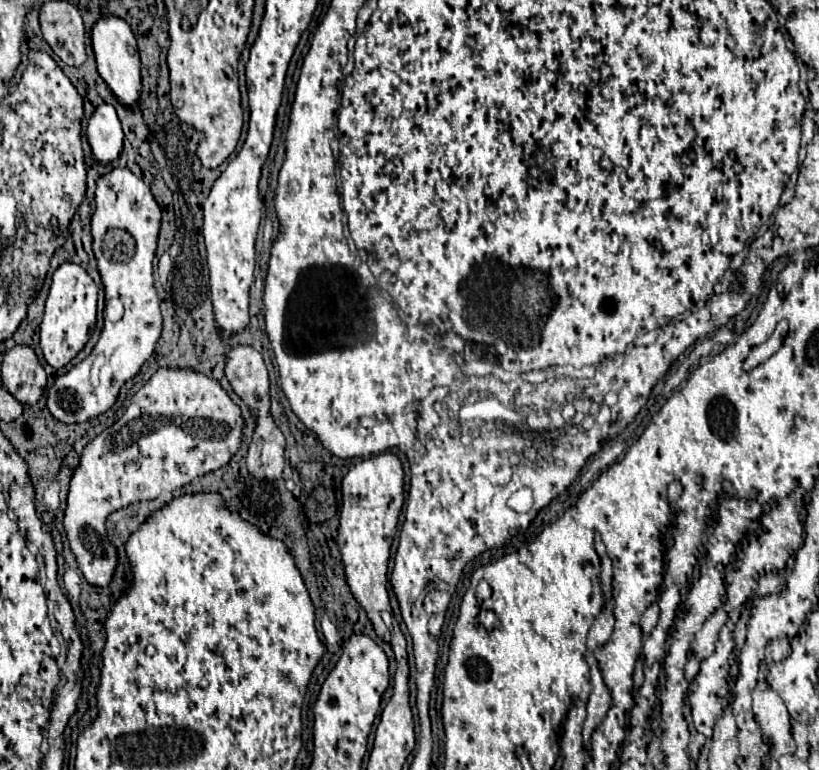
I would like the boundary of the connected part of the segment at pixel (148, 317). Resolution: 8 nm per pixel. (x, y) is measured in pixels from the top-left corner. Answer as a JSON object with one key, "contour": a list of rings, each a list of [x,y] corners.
{"contour":[[[115,167],[109,173],[101,175],[97,181],[95,189],[95,213],[91,217],[91,235],[93,235],[93,253],[97,259],[97,267],[103,279],[105,287],[105,297],[117,297],[123,303],[123,317],[119,321],[105,321],[105,327],[101,331],[101,337],[93,351],[77,363],[73,369],[67,373],[59,375],[51,389],[47,389],[47,409],[49,413],[61,421],[61,423],[81,423],[91,417],[101,415],[107,411],[117,395],[119,389],[123,387],[125,381],[129,381],[141,365],[149,359],[149,355],[155,349],[155,343],[161,335],[161,309],[159,309],[159,297],[153,287],[153,271],[151,271],[151,261],[155,257],[157,249],[157,235],[159,235],[159,225],[161,225],[161,211],[159,205],[155,203],[151,189],[143,183],[143,179],[135,177],[129,169]]]}

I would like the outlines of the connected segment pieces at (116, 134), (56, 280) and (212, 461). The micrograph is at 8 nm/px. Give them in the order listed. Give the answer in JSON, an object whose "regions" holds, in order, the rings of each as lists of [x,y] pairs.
{"regions":[[[[101,103],[87,123],[87,139],[99,163],[111,163],[123,149],[123,131],[111,103]]],[[[63,263],[53,273],[51,289],[45,301],[43,321],[41,321],[41,339],[39,347],[43,351],[45,361],[59,369],[67,365],[89,341],[89,335],[95,327],[95,311],[97,311],[97,285],[89,277],[89,273],[75,263]]],[[[159,367],[151,379],[133,395],[129,407],[111,427],[103,429],[97,437],[93,437],[81,451],[79,465],[73,469],[67,507],[63,515],[63,527],[69,539],[71,553],[77,559],[79,571],[91,585],[105,587],[111,581],[113,569],[117,565],[117,551],[111,545],[105,519],[123,507],[129,507],[137,501],[157,499],[163,491],[171,493],[189,485],[195,477],[203,477],[209,471],[215,471],[229,463],[229,459],[239,451],[243,441],[245,421],[241,417],[239,405],[231,401],[227,391],[219,385],[219,381],[197,373],[191,367],[171,369]]]]}

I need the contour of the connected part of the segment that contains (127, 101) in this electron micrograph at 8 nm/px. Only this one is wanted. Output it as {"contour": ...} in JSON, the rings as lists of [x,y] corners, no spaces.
{"contour":[[[107,15],[105,19],[97,19],[97,23],[91,29],[91,45],[97,59],[97,71],[103,77],[103,81],[109,85],[109,89],[123,105],[133,107],[141,93],[141,73],[139,73],[141,61],[131,27],[117,15]]]}

